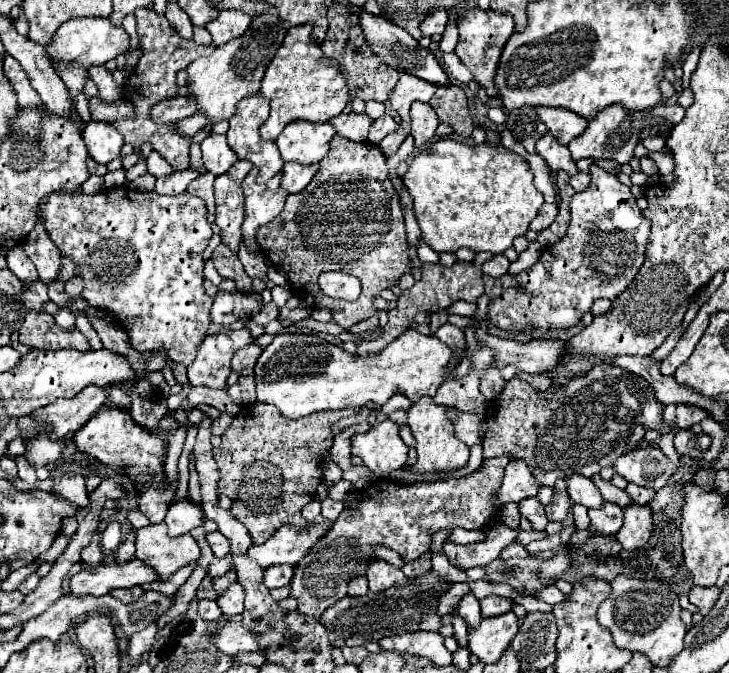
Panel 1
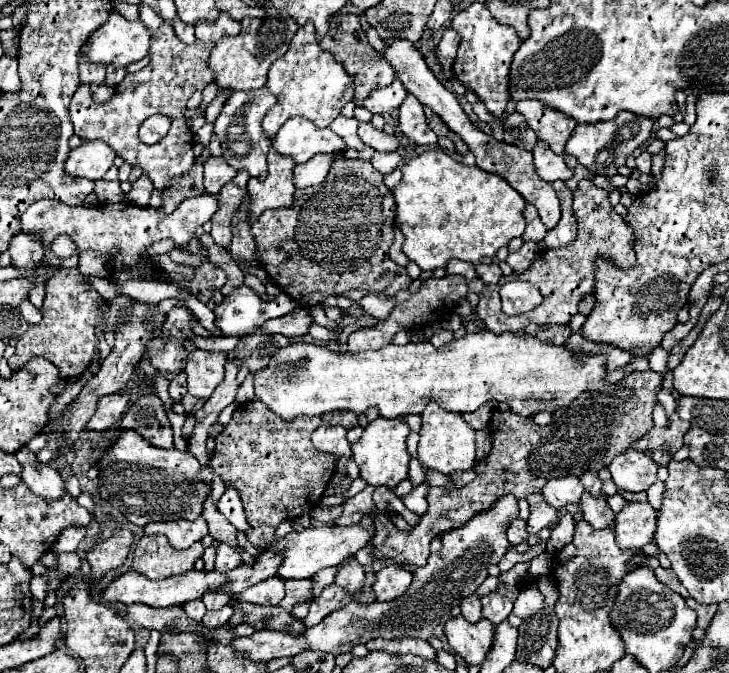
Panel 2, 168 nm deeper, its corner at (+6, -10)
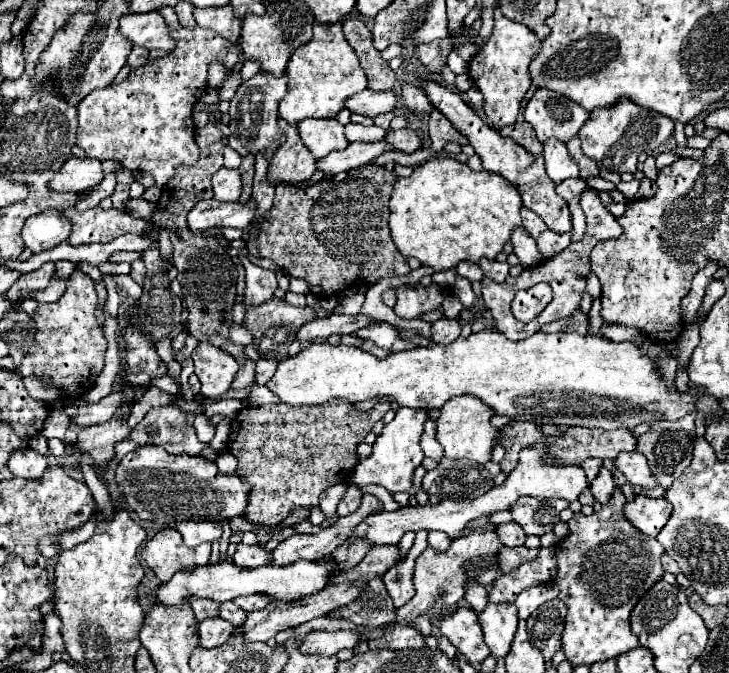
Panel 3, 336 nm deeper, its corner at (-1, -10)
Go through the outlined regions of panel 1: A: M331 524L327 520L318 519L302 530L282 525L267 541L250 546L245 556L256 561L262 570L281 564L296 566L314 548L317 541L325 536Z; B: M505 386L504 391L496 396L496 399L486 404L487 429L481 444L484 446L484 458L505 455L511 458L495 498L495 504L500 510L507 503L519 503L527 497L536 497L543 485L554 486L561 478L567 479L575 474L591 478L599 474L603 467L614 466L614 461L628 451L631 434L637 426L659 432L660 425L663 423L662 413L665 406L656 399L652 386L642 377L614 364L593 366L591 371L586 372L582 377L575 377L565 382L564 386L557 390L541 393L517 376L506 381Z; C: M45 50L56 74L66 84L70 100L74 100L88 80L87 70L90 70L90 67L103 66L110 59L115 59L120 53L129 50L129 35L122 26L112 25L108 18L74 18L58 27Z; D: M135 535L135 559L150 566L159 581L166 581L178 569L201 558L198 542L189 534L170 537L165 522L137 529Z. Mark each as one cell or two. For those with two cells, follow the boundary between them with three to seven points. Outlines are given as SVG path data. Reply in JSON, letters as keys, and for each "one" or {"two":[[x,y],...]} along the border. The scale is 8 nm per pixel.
{"A":"one","B":{"two":[[511,460],[523,459],[530,467],[533,477],[542,485]]},"C":{"two":[[55,68],[60,64],[69,65],[77,63],[86,70]]},"D":"one"}

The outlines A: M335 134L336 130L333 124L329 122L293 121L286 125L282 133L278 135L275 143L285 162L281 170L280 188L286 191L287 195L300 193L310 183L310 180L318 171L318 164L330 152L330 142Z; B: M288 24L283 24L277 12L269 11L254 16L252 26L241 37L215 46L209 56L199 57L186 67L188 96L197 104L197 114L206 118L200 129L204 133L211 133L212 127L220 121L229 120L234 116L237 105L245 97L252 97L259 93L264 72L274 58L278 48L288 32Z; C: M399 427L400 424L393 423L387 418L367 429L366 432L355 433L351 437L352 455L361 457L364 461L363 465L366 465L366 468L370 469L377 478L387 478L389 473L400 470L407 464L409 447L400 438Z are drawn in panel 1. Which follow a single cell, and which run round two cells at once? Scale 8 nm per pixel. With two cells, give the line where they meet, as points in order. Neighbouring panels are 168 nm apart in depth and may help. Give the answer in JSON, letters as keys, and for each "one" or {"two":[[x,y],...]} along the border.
{"A":{"two":[[285,162],[295,161],[303,165],[317,164]]},"B":"one","C":"one"}

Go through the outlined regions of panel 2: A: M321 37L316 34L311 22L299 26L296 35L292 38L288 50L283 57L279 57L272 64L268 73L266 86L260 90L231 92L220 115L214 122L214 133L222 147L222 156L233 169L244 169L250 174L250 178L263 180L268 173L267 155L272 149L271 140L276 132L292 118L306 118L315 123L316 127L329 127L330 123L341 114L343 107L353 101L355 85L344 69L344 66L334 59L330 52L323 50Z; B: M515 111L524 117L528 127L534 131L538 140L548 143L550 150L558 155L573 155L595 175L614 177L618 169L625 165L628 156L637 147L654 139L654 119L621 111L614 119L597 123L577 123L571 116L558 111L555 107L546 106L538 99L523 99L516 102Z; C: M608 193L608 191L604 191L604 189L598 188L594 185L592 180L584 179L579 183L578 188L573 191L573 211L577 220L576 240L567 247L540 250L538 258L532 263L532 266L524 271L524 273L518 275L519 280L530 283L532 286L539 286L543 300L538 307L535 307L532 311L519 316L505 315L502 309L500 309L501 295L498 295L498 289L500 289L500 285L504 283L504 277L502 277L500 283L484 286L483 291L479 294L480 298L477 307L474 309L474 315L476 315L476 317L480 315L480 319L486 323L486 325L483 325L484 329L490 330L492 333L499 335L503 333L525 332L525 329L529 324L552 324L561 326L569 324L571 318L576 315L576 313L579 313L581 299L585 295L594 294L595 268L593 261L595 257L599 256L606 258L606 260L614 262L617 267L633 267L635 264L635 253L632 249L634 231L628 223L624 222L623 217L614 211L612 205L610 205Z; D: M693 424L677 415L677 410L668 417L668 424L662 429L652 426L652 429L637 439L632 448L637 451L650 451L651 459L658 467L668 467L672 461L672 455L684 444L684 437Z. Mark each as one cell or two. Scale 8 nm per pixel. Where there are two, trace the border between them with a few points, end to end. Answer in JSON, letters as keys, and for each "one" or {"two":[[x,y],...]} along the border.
{"A":{"two":[[265,87],[276,98],[275,103],[267,111],[261,122],[262,130],[270,140]]},"B":{"two":[[577,123],[565,142],[565,153]]},"C":"one","D":"one"}

